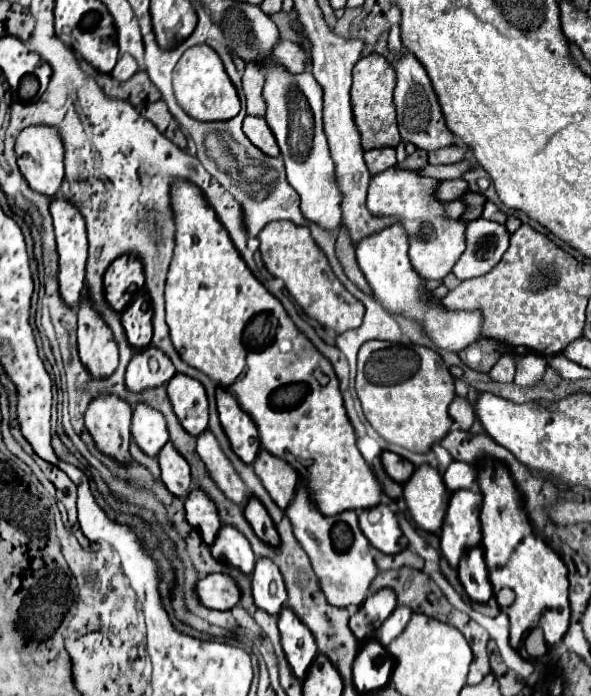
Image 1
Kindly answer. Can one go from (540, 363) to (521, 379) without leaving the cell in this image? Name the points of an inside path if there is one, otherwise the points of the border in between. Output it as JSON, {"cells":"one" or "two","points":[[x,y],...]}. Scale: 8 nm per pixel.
{"cells":"one","points":[[531,374]]}

